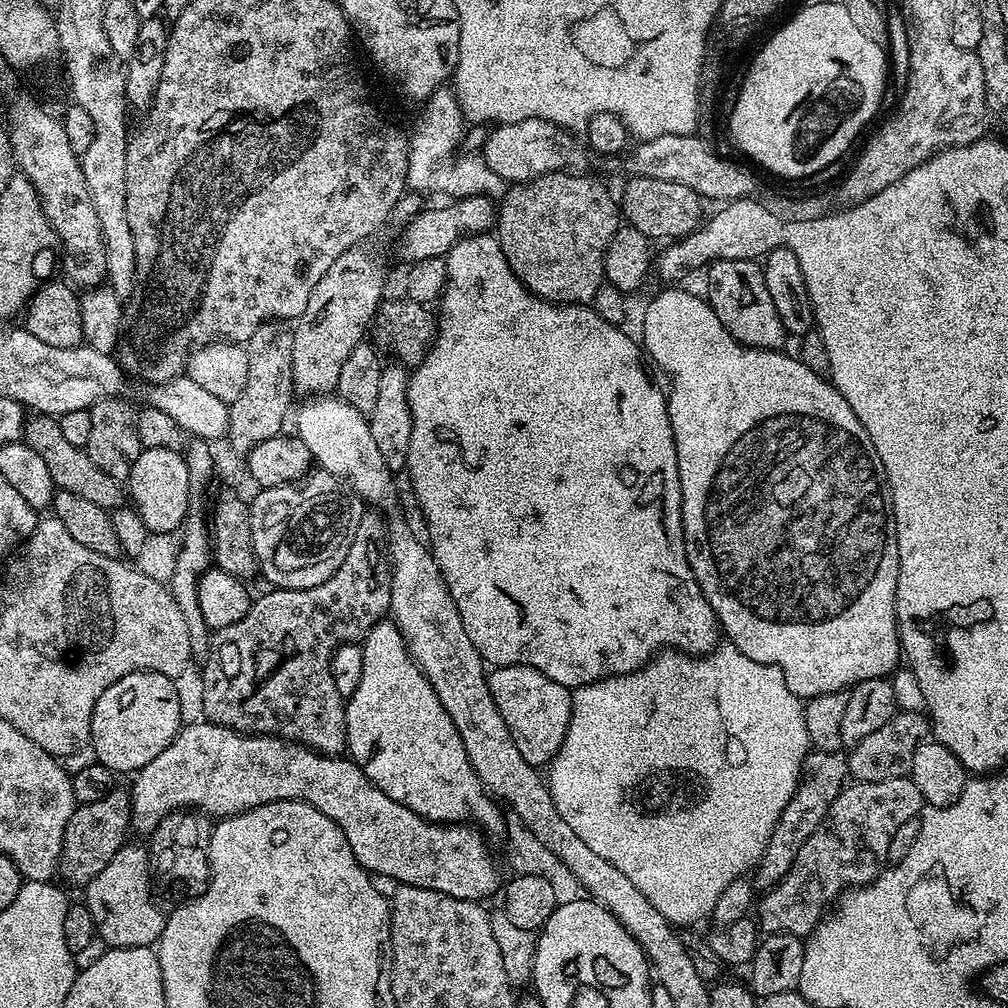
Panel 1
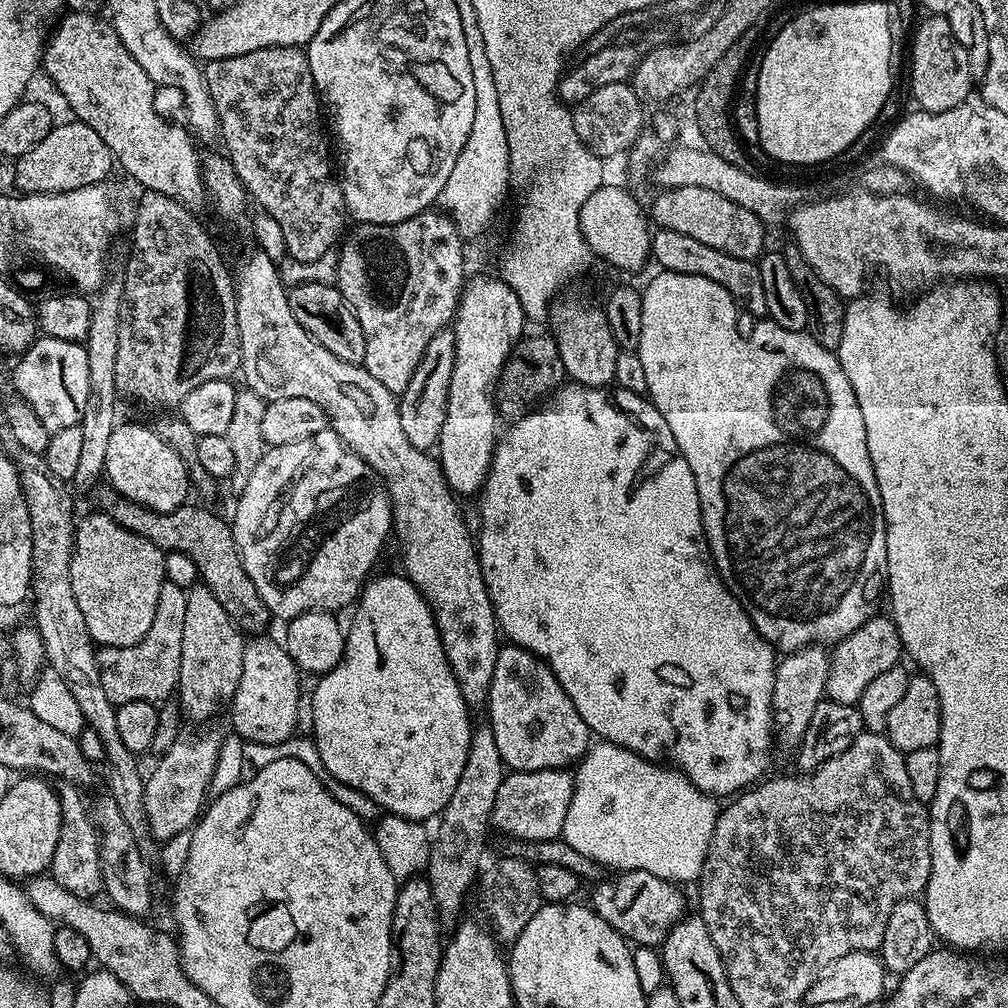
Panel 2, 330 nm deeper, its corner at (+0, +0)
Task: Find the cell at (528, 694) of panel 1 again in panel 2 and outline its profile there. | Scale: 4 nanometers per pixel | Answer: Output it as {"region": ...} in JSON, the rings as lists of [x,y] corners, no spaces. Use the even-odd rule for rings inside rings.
{"region":[[[514,643],[501,647],[498,654],[494,678],[488,691],[487,712],[487,723],[494,734],[494,742],[498,742],[498,754],[513,772],[537,772],[555,768],[568,770],[583,760],[585,752],[590,747],[590,733],[586,722],[582,722],[582,714],[574,710],[574,702],[570,702],[556,675],[533,652],[527,652]]]}

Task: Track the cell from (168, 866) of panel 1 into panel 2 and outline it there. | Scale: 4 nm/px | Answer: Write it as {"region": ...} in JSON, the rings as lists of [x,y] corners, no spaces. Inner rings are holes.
{"region":[[[197,582],[187,589],[187,593],[178,703],[187,719],[189,716],[192,720],[208,720],[223,704],[225,707],[238,690],[243,670],[245,637],[232,616],[222,610],[222,602],[214,598],[207,584]]]}

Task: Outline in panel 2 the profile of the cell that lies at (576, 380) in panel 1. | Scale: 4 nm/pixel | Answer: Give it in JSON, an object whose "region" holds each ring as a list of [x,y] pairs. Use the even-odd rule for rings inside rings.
{"region":[[[575,382],[565,383],[552,392],[550,399],[547,401],[549,404],[545,408],[537,407],[535,410],[528,412],[524,419],[515,421],[509,427],[512,429],[508,432],[508,444],[501,443],[497,447],[495,454],[492,456],[492,468],[488,471],[488,476],[484,480],[484,487],[478,493],[478,501],[480,500],[478,555],[482,578],[486,582],[486,590],[492,599],[492,608],[496,612],[496,622],[499,631],[505,637],[508,635],[507,639],[511,643],[518,645],[519,648],[524,648],[527,652],[533,652],[538,659],[548,665],[549,670],[558,678],[562,690],[566,690],[570,702],[574,702],[574,710],[578,710],[578,714],[582,714],[582,722],[586,722],[588,731],[593,737],[610,744],[617,744],[631,752],[636,752],[646,760],[653,762],[664,761],[669,765],[675,766],[684,773],[684,777],[694,787],[707,792],[713,798],[721,798],[720,796],[732,798],[753,787],[765,775],[763,772],[768,768],[768,747],[773,747],[774,744],[772,691],[774,690],[778,656],[774,651],[773,645],[765,642],[758,634],[758,630],[750,622],[750,618],[746,614],[746,610],[738,602],[738,598],[734,598],[734,594],[729,592],[728,587],[724,584],[724,579],[716,573],[716,564],[712,561],[712,551],[708,549],[708,540],[704,536],[704,519],[700,513],[698,486],[694,482],[694,474],[690,474],[690,465],[686,463],[686,458],[682,458],[682,450],[678,450],[678,442],[674,442],[674,434],[670,434],[670,426],[666,426],[666,418],[662,418],[662,414],[658,414],[658,410],[653,406],[647,395],[640,393],[639,396],[638,393],[631,392],[628,388],[616,387],[588,388],[584,384]]]}

